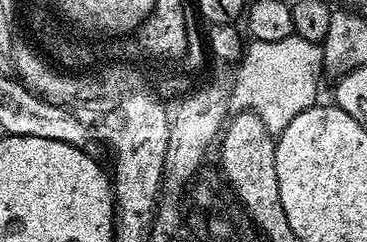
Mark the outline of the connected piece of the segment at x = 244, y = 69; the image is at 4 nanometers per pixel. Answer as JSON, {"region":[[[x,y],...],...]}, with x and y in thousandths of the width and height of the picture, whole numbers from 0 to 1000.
{"region":[[[817,149],[763,157],[757,174],[684,165],[649,260],[651,318],[627,351],[629,446],[687,463],[722,504],[741,554],[771,545],[809,471],[858,442],[869,380],[869,298],[883,293],[877,194]]]}

